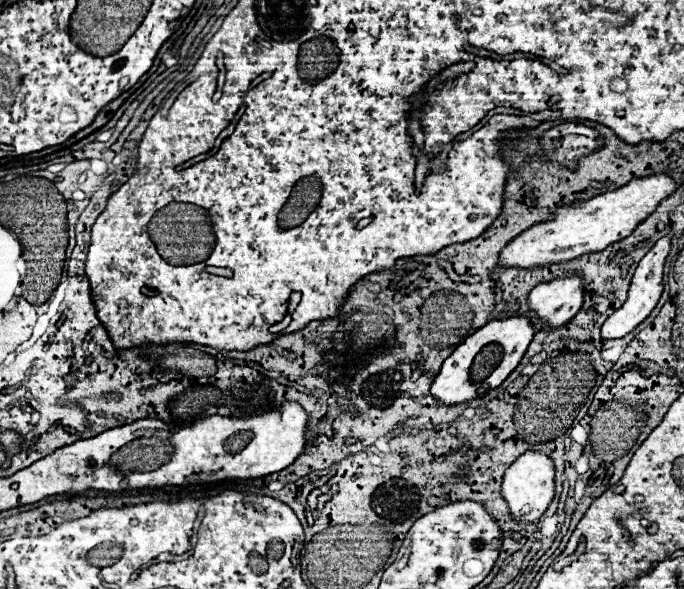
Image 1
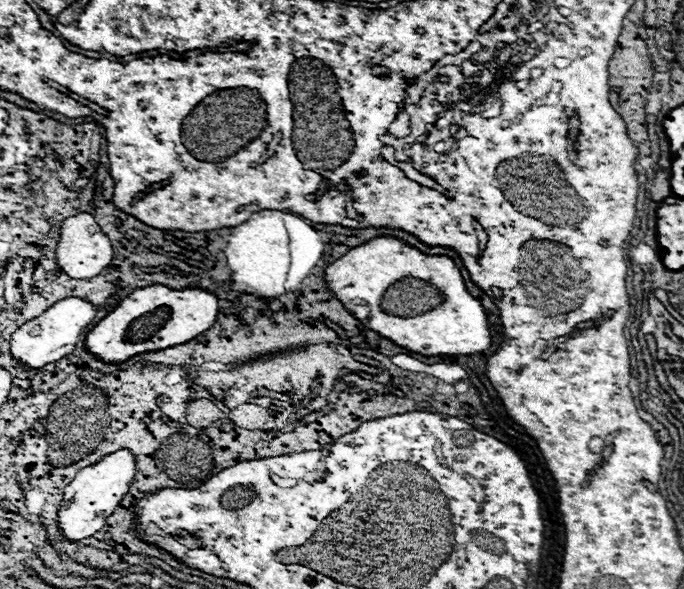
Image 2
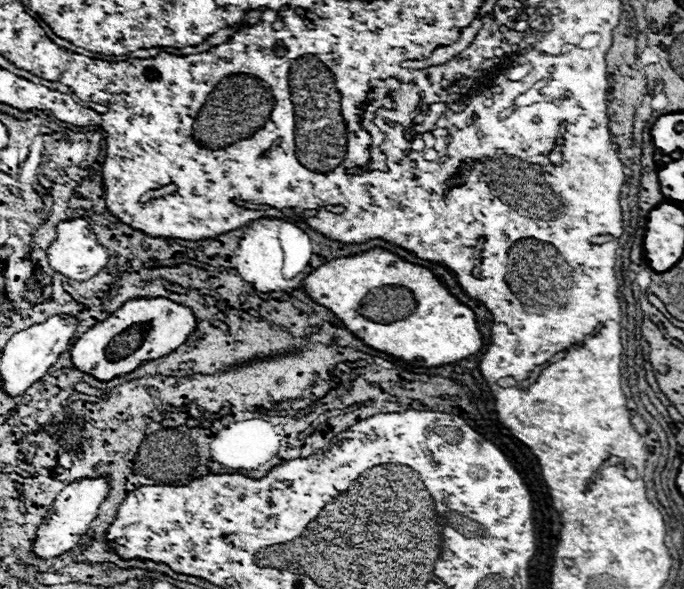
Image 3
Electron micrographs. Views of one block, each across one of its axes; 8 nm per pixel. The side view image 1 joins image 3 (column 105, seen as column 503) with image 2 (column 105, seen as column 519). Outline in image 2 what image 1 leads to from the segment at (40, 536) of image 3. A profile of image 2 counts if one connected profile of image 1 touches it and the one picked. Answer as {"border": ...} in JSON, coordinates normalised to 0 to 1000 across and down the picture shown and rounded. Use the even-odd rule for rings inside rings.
{"border":[[[173,764],[155,778],[149,778],[137,791],[120,795],[111,812],[94,829],[91,859],[85,866],[85,896],[99,920],[117,920],[137,903],[143,903],[155,879],[167,869],[167,862],[175,856],[181,839],[187,835],[187,822],[196,808],[196,778],[187,764]]]}

